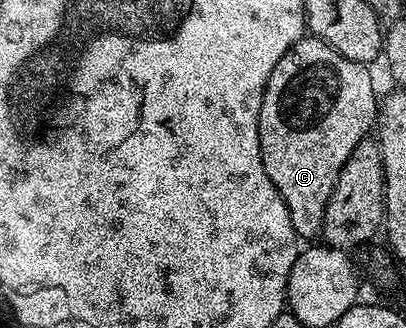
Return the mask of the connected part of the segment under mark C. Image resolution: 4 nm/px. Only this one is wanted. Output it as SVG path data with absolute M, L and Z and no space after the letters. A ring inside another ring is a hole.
M310 38L295 44L291 51L282 55L272 74L268 74L258 123L260 154L264 158L264 170L268 170L272 186L276 186L280 198L284 198L288 218L292 218L292 226L303 241L313 241L310 240L313 236L321 237L322 225L326 223L326 207L342 167L348 162L352 150L356 150L358 143L367 139L375 127L380 96L374 93L370 71L367 65L344 58L323 40ZM290 68L307 68L306 76L310 80L290 80Z

